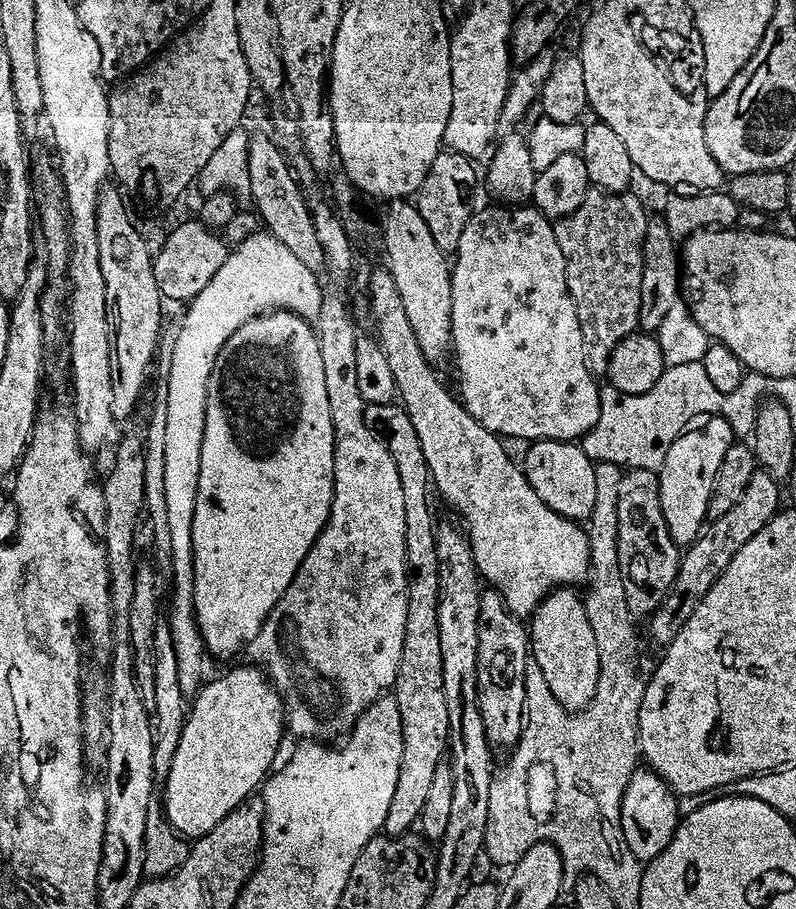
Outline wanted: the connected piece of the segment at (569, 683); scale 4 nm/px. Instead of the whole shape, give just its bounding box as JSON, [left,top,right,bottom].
[530,587,597,713]

